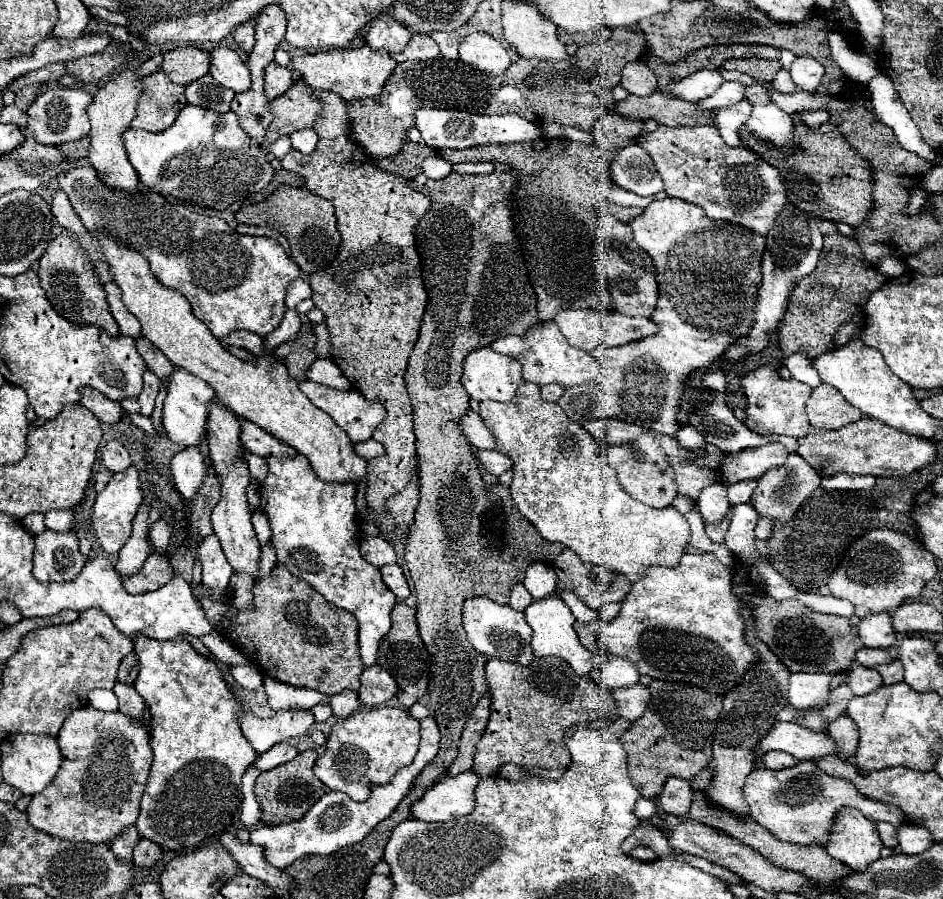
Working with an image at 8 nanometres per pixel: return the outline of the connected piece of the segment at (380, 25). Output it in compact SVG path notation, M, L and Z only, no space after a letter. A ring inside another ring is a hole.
M382 11L378 13L378 17L374 17L374 21L370 21L366 29L362 29L360 37L370 49L384 49L394 55L406 47L412 33L406 31L400 23L396 23L386 11Z

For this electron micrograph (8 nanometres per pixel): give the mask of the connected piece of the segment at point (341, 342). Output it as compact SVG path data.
M314 91L314 95L324 101L324 111L314 125L320 137L318 147L312 155L292 149L280 163L284 169L302 175L304 187L328 199L336 209L338 231L342 235L340 253L328 269L310 275L314 291L312 301L326 315L334 363L354 389L370 401L378 399L386 409L384 421L372 435L386 447L386 455L368 461L368 507L362 517L372 521L372 509L382 537L390 533L390 521L394 517L396 531L386 537L394 543L412 525L418 505L418 475L414 471L418 463L414 447L416 437L412 433L412 407L404 385L404 373L426 307L426 289L414 231L422 215L430 209L430 199L422 191L412 189L404 177L378 169L370 157L362 159L366 153L350 137L350 115L342 97L330 91Z

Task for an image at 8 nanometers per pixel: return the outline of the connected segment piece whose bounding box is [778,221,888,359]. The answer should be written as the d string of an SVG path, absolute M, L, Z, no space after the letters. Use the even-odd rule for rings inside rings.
M818 221L818 229L824 237L820 265L792 289L790 305L778 323L782 359L794 353L818 357L830 351L834 347L834 333L840 329L840 325L850 321L854 315L862 315L868 297L888 281L874 269L874 265L870 265L870 261L862 259L860 245L852 237L840 235L832 221Z

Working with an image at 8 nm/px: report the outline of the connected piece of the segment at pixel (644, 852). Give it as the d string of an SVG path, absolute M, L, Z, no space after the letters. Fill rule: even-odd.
M636 845L630 851L630 855L634 859L638 859L638 861L652 861L652 859L656 859L656 851L652 847L648 847L648 845Z

